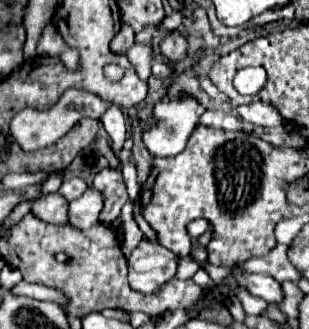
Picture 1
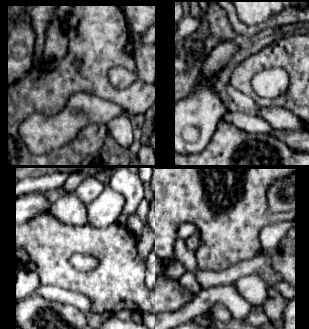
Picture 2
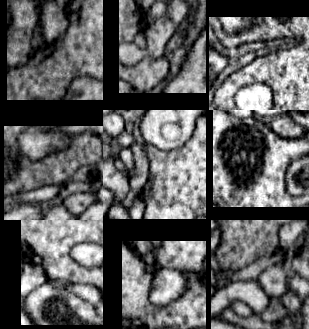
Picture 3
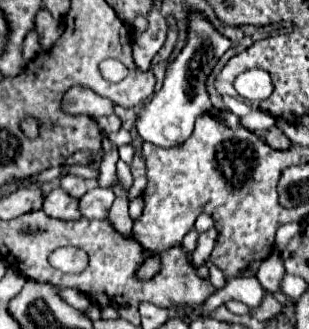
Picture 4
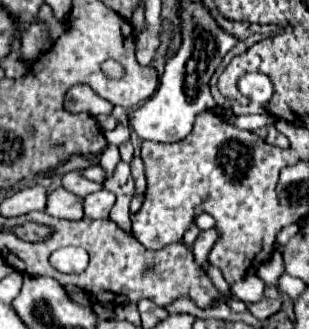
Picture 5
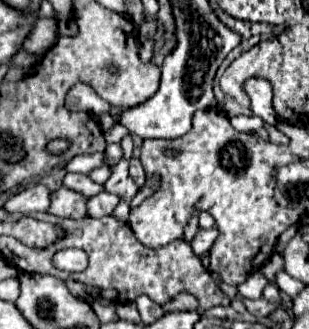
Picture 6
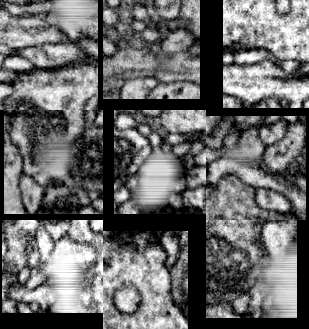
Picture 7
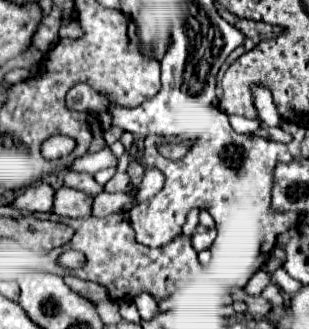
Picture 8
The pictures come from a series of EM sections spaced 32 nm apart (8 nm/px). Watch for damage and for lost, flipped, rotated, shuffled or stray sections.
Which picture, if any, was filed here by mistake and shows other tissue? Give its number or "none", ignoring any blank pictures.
7

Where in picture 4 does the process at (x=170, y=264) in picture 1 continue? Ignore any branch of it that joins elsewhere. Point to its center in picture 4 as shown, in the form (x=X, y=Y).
(x=150, y=267)

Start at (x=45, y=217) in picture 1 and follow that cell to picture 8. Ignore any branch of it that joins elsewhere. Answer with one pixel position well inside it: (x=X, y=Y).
(x=69, y=203)

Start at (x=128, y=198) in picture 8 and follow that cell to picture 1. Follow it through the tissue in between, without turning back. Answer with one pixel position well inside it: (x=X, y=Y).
(x=84, y=212)

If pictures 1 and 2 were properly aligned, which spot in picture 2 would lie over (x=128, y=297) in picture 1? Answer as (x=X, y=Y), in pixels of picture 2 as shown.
(x=144, y=300)

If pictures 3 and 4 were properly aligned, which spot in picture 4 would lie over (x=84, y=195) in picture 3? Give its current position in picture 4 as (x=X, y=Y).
(x=81, y=179)

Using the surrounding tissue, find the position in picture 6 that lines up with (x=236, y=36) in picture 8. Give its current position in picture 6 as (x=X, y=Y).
(x=236, y=36)

